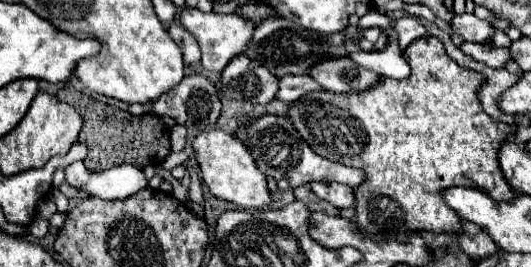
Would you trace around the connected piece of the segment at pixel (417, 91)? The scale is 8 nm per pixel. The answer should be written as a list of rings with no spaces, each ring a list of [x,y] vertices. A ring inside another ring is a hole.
[[[419,38],[415,40],[407,50],[405,50],[405,60],[411,64],[411,78],[407,80],[391,80],[391,78],[383,78],[383,82],[379,82],[379,86],[373,86],[361,94],[333,94],[333,92],[309,92],[305,94],[301,100],[297,100],[291,108],[289,108],[289,118],[293,122],[293,126],[297,128],[297,132],[307,140],[307,144],[313,148],[313,152],[317,152],[319,156],[339,162],[343,166],[359,166],[365,170],[367,180],[357,188],[355,192],[355,208],[357,208],[357,226],[361,232],[365,234],[397,234],[397,232],[407,232],[407,230],[429,230],[429,232],[457,232],[457,226],[461,226],[461,216],[457,216],[441,198],[441,192],[453,186],[469,186],[469,188],[479,188],[485,194],[489,194],[493,200],[513,200],[515,192],[513,188],[507,184],[501,166],[499,166],[499,148],[505,142],[505,138],[509,134],[513,134],[513,126],[503,124],[493,120],[489,114],[483,112],[481,102],[477,98],[477,90],[481,88],[481,82],[485,82],[485,76],[461,68],[457,66],[457,62],[453,62],[441,40],[439,38]]]

